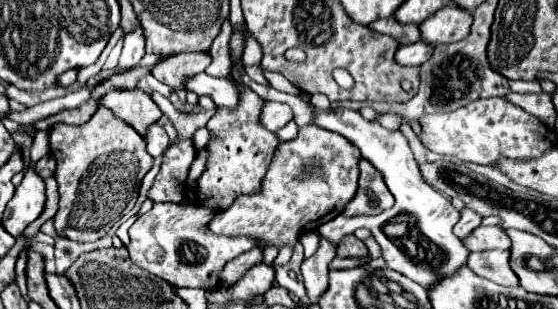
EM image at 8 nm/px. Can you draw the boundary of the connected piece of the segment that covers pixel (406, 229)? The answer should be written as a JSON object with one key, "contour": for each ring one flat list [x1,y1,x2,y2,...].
{"contour":[[336,107,328,111,316,111,314,123,322,129,340,133,352,145,356,145,364,159,368,159,384,177,388,189,394,193,394,207,374,215,374,217,344,217,338,215,336,219,318,227,320,237,328,237,329,241,338,244,342,237,350,233,350,227,366,227,374,233,376,241,384,251,384,259,390,269,400,271,402,275,410,277,412,281,424,285,424,289,432,289,440,277,448,277,456,273,456,269,464,267,468,261,468,247,464,247,462,239,454,235,454,225,460,219,460,211,452,207,452,203,438,191,434,191,420,175,418,163,408,147,408,141,400,129,390,131,384,129,380,123,366,121,358,111]]}

